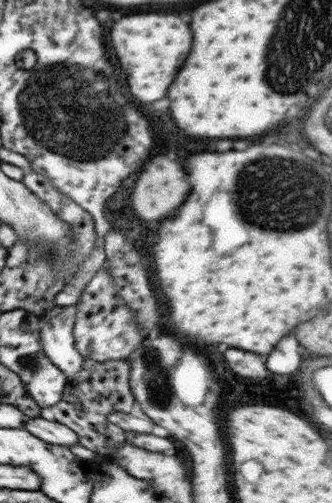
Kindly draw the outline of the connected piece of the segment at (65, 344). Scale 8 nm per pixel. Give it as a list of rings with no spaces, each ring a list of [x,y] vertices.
[[[55,306],[47,310],[37,321],[42,350],[68,379],[77,377],[82,370],[84,357],[76,351],[73,335],[76,306]]]

